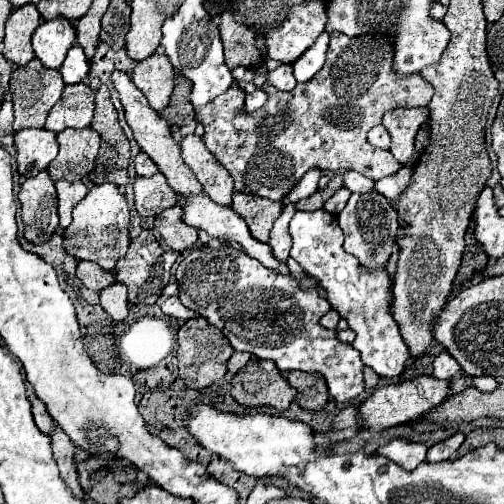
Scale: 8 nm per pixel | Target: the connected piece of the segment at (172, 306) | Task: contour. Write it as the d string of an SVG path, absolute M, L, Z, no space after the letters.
M170 296L170 298L162 304L162 312L168 314L168 316L174 316L174 318L178 318L178 320L190 320L190 318L196 316L196 312L190 310L190 308L186 308L186 306L180 302L178 296Z

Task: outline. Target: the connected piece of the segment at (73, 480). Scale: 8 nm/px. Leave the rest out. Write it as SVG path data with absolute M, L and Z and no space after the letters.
M54 424L54 430L52 430L52 448L54 448L54 458L58 462L62 478L70 484L70 490L74 492L74 496L84 498L84 492L78 484L78 472L76 472L76 466L74 466L76 446L58 424Z

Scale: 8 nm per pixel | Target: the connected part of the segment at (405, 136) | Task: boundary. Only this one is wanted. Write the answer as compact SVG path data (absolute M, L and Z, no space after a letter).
M396 108L384 114L382 124L392 136L390 152L400 164L412 164L414 160L414 136L418 128L428 120L428 108Z

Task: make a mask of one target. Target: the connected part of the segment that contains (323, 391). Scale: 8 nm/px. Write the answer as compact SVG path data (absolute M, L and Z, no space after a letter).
M292 370L288 374L288 382L290 382L290 386L294 386L298 390L296 402L302 408L306 408L306 410L320 410L320 408L326 406L326 402L328 402L328 388L326 388L326 382L322 380L322 376Z

